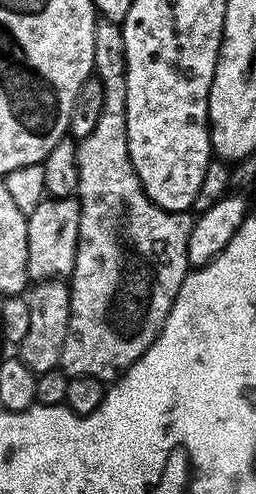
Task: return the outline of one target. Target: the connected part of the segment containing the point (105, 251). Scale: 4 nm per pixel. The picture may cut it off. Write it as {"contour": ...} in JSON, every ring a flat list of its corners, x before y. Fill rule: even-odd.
{"contour":[[100,19,93,30,93,74,105,90,105,106,97,126,84,140,78,141,79,190,77,199,81,210,79,241,75,265,69,277,71,317,65,346,61,346,59,367,69,378,88,376,104,382,114,382,128,372,149,350,167,321,169,310,179,296,189,271,187,243,193,219,190,211,167,212,145,194,133,170,127,145,125,126,125,34,114,20]]}

